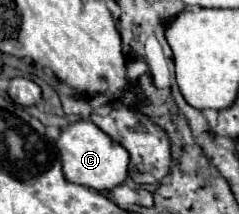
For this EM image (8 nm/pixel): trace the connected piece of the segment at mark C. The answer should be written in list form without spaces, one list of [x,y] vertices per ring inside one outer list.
[[[81,119],[67,125],[57,139],[57,147],[61,151],[63,173],[71,183],[85,185],[97,191],[109,191],[121,185],[127,177],[127,163],[129,163],[127,149],[121,147],[117,141],[113,141],[105,131],[101,131],[89,119]]]

